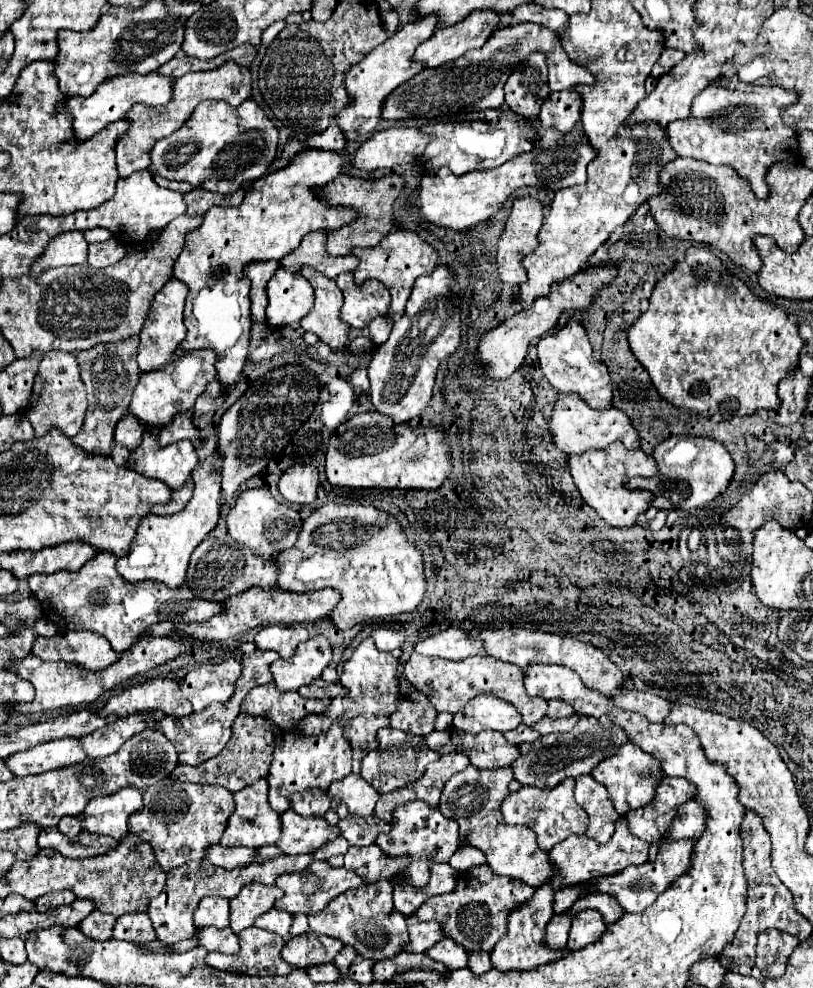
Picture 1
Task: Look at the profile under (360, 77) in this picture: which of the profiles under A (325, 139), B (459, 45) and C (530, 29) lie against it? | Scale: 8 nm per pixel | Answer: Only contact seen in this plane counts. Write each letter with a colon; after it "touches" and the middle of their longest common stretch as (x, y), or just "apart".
A: touches (341, 130)
B: touches (419, 45)
C: touches (394, 89)

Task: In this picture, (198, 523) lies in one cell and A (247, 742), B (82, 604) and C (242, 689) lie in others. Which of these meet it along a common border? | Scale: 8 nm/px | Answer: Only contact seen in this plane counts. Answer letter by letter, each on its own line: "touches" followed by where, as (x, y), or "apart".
A: apart
B: touches (144, 580)
C: apart

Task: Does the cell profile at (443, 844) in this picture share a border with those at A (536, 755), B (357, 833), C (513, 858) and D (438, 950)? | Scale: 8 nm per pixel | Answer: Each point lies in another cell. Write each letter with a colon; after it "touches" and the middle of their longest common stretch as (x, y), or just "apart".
A: apart
B: touches (384, 832)
C: touches (451, 818)
D: apart

